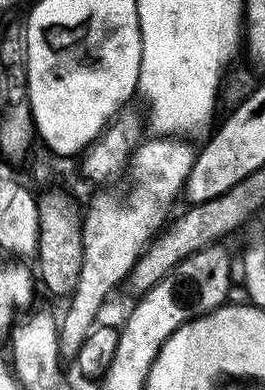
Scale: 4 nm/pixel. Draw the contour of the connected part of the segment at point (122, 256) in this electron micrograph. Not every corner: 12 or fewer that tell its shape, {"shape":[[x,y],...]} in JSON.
{"shape":[[186,140],[139,141],[132,201],[102,188],[82,219],[81,276],[59,323],[78,354],[185,187]]}

